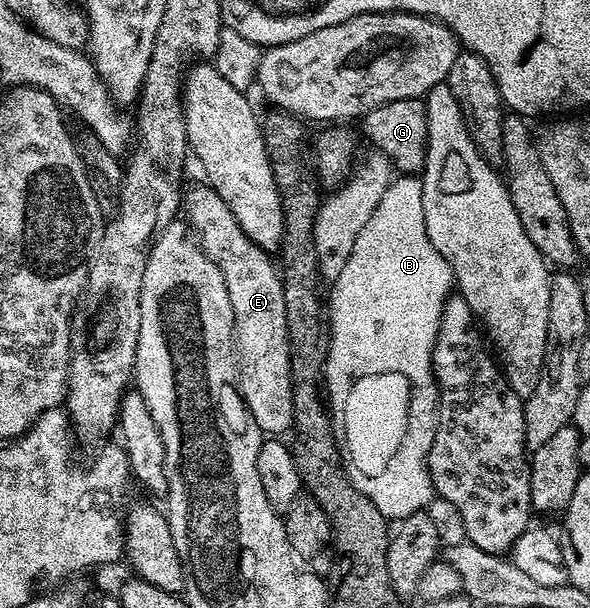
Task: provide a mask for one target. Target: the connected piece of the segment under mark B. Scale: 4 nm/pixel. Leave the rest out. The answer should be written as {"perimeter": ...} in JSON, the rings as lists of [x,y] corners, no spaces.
{"perimeter":[[[399,175],[391,182],[391,186],[381,195],[381,203],[377,203],[377,211],[369,215],[369,223],[357,235],[357,243],[353,243],[353,251],[345,262],[345,268],[341,275],[330,286],[329,293],[329,328],[331,331],[331,350],[327,353],[327,362],[323,368],[323,379],[325,382],[325,401],[329,406],[331,425],[335,429],[335,442],[339,445],[339,451],[343,455],[343,466],[352,483],[381,511],[388,522],[398,523],[403,518],[421,513],[426,510],[428,503],[435,497],[435,488],[431,482],[431,476],[427,470],[427,456],[429,447],[433,443],[435,434],[435,418],[439,412],[439,386],[435,384],[435,376],[431,370],[431,352],[437,339],[439,320],[443,314],[443,308],[448,297],[453,293],[453,278],[449,263],[437,255],[437,247],[429,243],[429,235],[425,235],[425,207],[421,207],[422,180],[415,175]]]}

